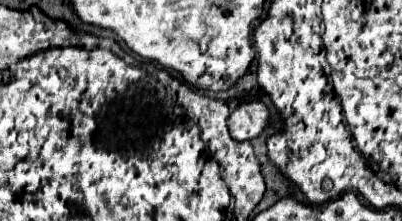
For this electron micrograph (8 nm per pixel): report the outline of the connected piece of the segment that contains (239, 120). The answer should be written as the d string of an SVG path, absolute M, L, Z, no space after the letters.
M259 100L241 104L229 116L229 130L237 142L251 142L265 134L265 128L271 124L271 114L267 106Z

